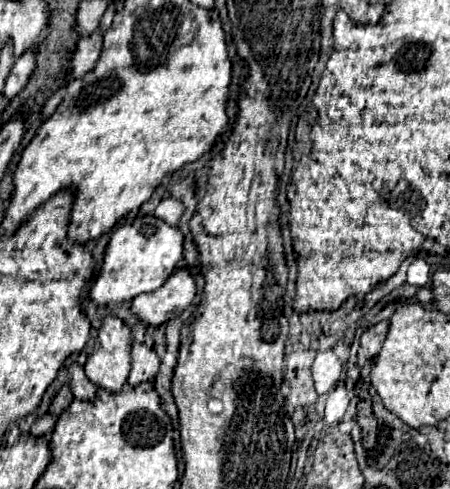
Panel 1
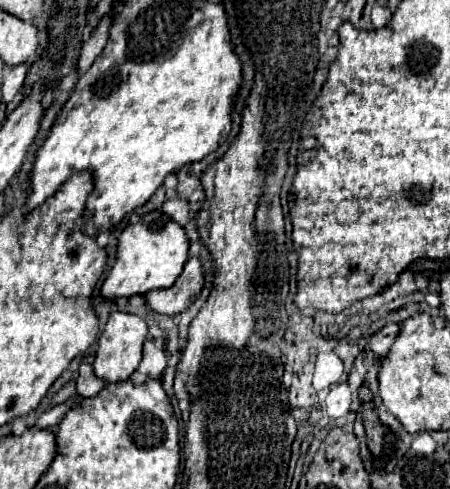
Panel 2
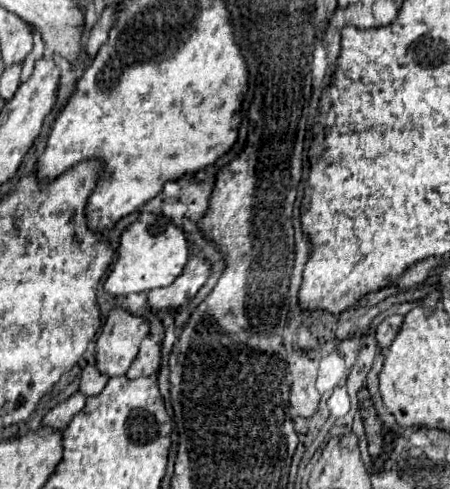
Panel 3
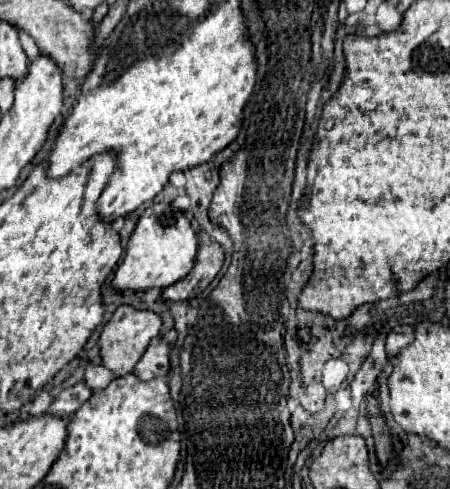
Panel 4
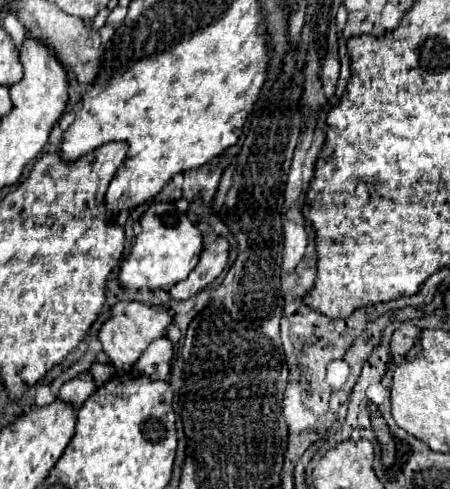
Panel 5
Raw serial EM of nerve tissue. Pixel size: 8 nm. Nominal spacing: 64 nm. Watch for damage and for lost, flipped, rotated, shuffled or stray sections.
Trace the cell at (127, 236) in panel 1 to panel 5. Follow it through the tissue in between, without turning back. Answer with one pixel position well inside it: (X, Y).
(169, 245)

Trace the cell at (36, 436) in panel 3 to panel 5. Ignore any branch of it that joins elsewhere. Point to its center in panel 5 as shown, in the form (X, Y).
(21, 457)

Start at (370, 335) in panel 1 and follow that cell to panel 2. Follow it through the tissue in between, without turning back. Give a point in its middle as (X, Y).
(379, 344)

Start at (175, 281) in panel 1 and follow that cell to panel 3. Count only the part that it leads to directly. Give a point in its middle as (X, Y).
(177, 296)

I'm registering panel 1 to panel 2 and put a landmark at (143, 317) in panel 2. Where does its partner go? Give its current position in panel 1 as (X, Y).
(136, 319)

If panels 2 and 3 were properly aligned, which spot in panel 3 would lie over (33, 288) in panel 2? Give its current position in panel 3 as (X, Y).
(37, 286)

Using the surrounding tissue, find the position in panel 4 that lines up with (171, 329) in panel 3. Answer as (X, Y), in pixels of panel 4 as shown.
(179, 330)

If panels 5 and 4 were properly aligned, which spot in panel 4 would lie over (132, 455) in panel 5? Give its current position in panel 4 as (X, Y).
(133, 457)

